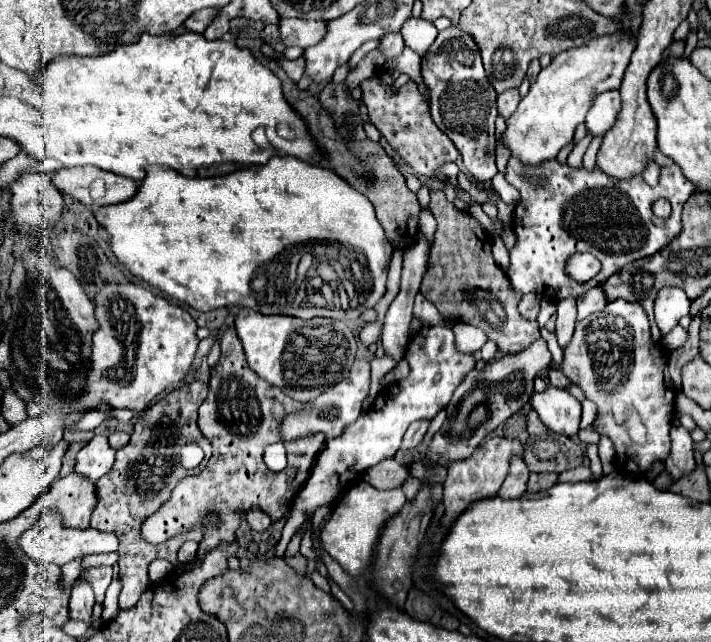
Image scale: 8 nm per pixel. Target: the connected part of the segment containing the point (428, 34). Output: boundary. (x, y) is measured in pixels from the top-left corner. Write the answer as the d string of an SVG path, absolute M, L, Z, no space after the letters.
M414 16L402 28L402 38L404 38L406 46L412 48L420 56L428 54L428 48L436 40L436 34L438 34L438 30L434 28L432 22L426 22L426 20L420 20Z

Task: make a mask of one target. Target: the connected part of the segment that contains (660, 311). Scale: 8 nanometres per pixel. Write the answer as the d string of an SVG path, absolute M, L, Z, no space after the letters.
M664 288L658 292L654 302L656 322L666 336L682 316L690 314L690 300L682 288Z

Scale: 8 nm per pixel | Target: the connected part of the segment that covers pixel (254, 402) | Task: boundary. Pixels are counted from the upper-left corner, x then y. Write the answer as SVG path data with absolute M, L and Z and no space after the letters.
M234 326L224 330L220 346L220 360L214 368L210 368L210 392L198 412L198 426L202 434L210 440L214 454L208 466L198 476L188 476L180 480L180 484L172 492L172 498L142 524L142 536L148 542L156 544L202 524L208 514L216 512L220 516L220 524L208 524L204 540L200 542L198 558L204 558L220 544L232 544L236 540L234 532L240 526L240 514L244 514L248 508L264 510L274 522L288 516L294 498L306 484L314 460L322 452L326 442L324 436L312 436L292 444L284 444L288 464L282 472L270 472L262 460L264 448L280 440L278 426L284 412L294 412L296 408L300 408L300 402L284 396L280 388L268 384L250 370Z

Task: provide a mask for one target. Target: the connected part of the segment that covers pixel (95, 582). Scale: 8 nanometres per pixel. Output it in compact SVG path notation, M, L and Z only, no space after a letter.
M110 566L90 568L87 572L84 572L81 577L92 586L94 596L96 596L96 604L102 604L102 602L104 602L104 592L108 590L108 586L110 586L110 582L112 582L112 568L110 568Z

